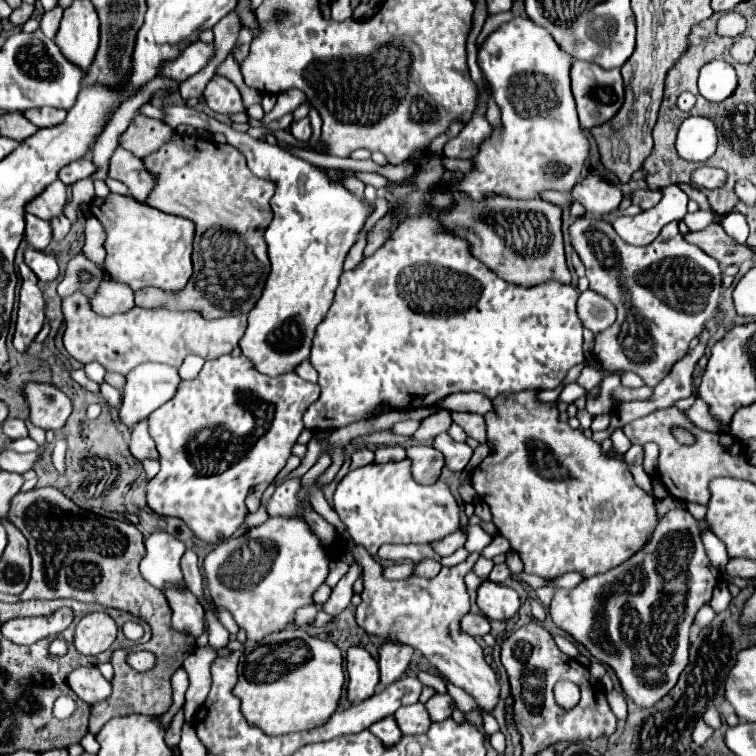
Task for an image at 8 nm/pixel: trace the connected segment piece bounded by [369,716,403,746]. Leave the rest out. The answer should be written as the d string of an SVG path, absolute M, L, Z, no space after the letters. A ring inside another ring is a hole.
M393 716L391 718L385 718L385 720L379 720L377 724L373 724L373 728L369 728L369 732L373 732L385 746L393 746L401 740L401 730L397 728Z

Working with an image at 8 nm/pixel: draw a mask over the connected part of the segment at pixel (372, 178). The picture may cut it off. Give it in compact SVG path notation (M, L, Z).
M359 172L359 177L358 177L366 186L371 185L375 187L376 189L379 189L381 187L384 187L388 180L377 174L377 173L361 173Z

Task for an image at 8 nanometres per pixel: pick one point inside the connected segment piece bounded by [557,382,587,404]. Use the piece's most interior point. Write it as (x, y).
(571, 392)

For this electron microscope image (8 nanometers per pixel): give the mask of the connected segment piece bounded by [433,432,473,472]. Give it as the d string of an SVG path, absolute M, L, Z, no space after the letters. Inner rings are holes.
M447 432L435 438L433 448L437 448L445 456L445 466L453 472L461 472L473 454L473 450L465 442L455 442Z

